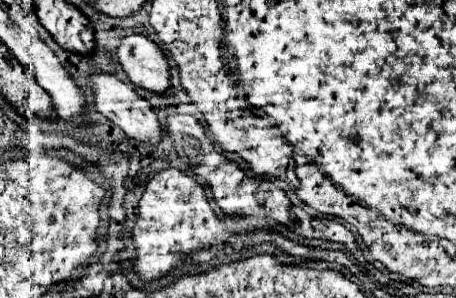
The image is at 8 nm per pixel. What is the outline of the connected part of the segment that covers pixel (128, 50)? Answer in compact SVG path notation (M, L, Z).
M143 34L125 36L115 50L119 64L129 80L151 92L165 92L169 84L169 66L161 48Z

